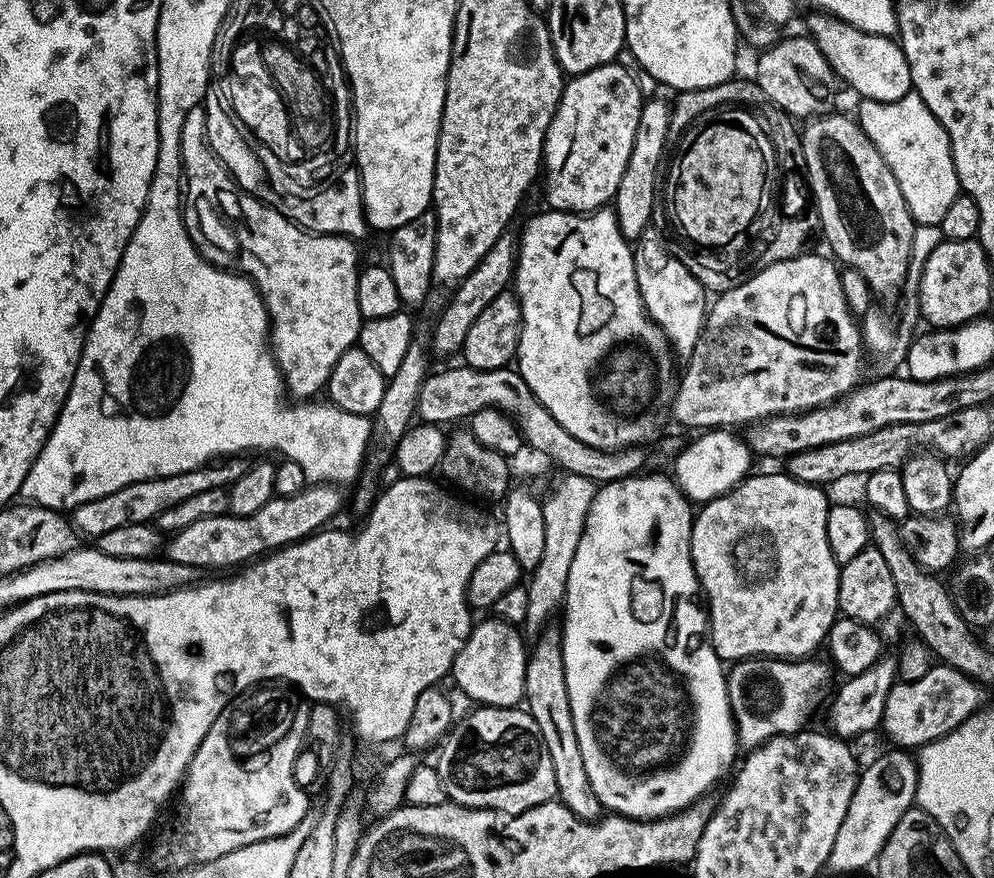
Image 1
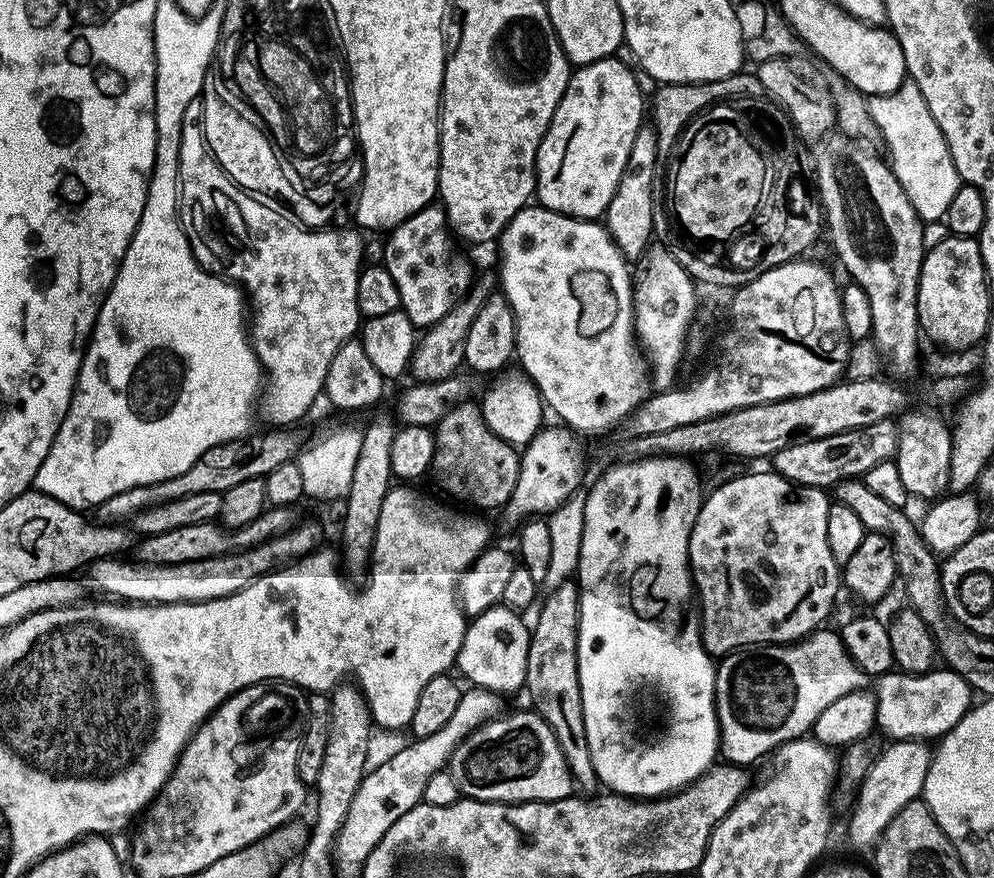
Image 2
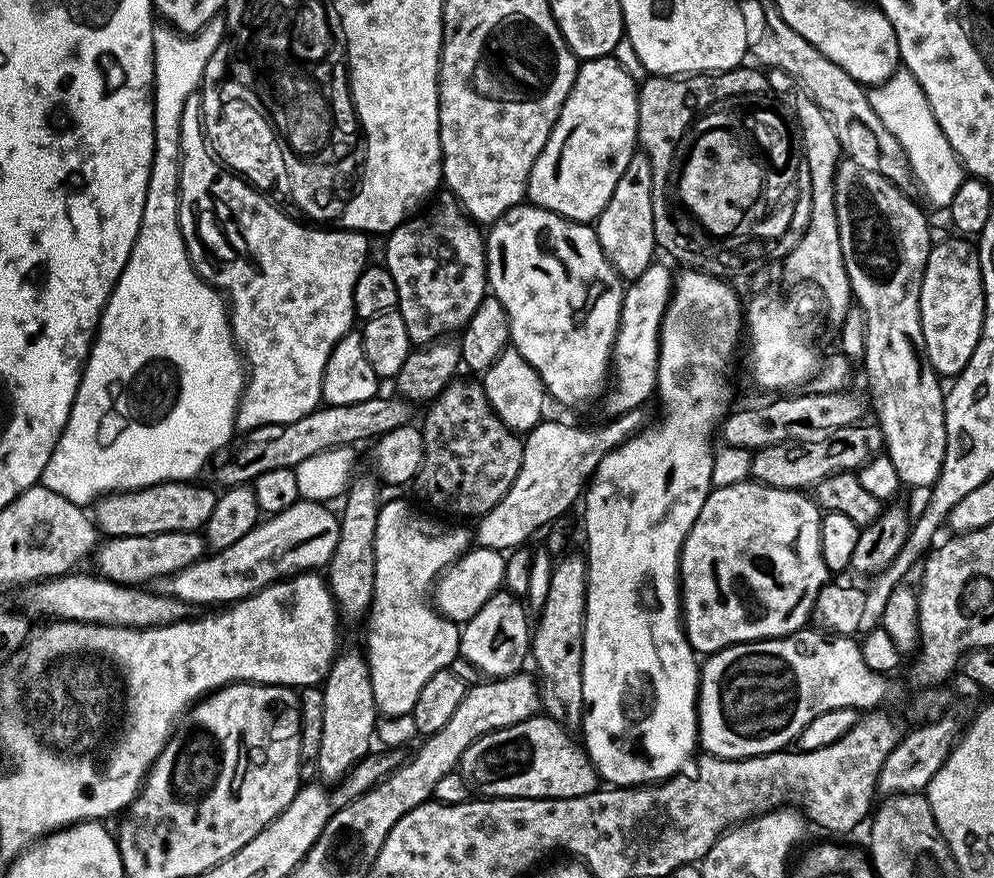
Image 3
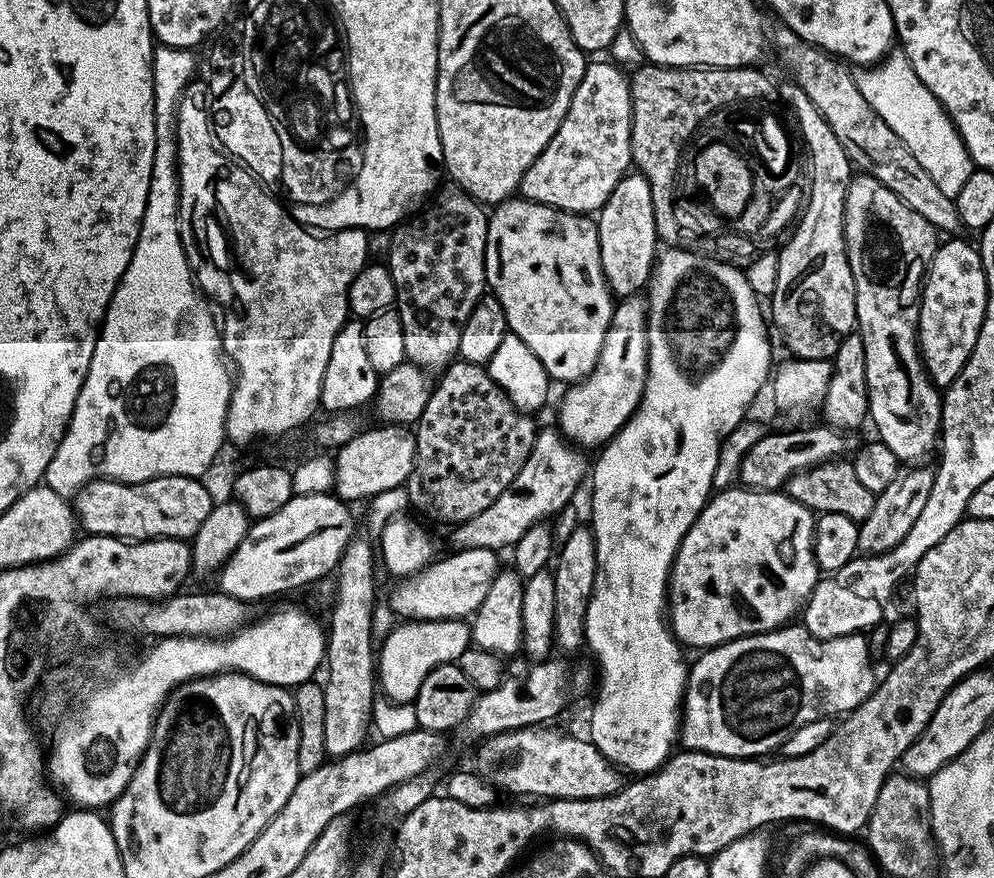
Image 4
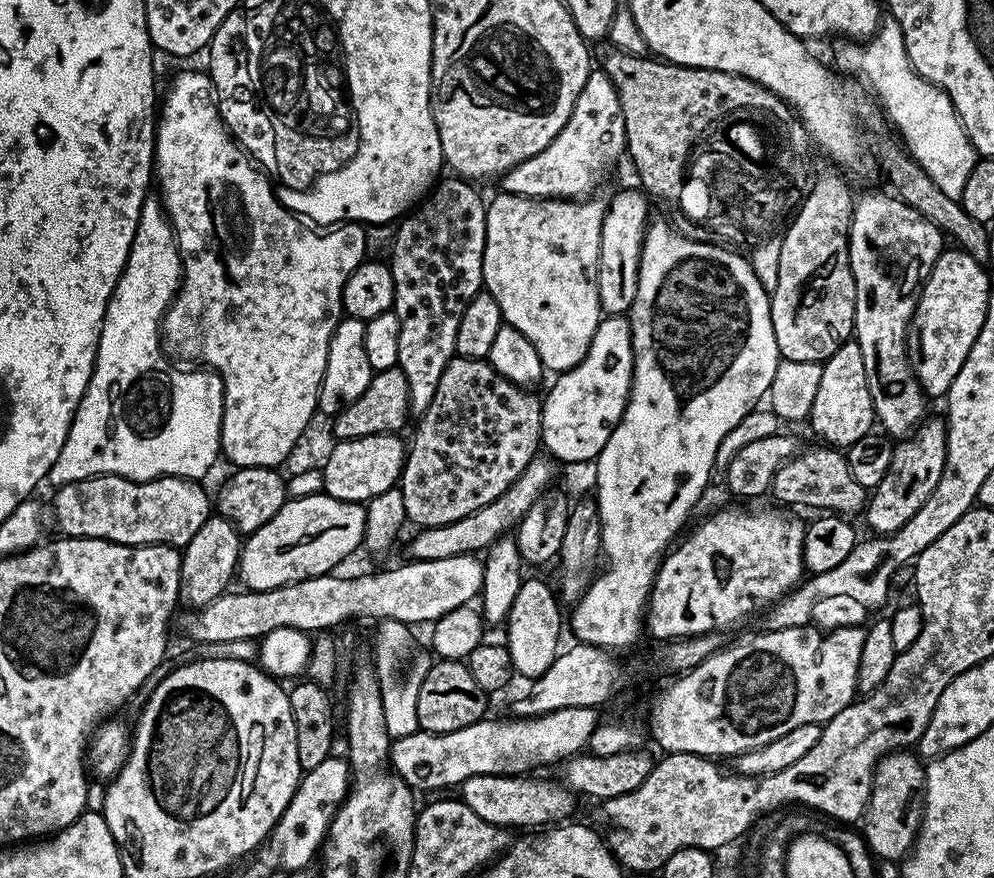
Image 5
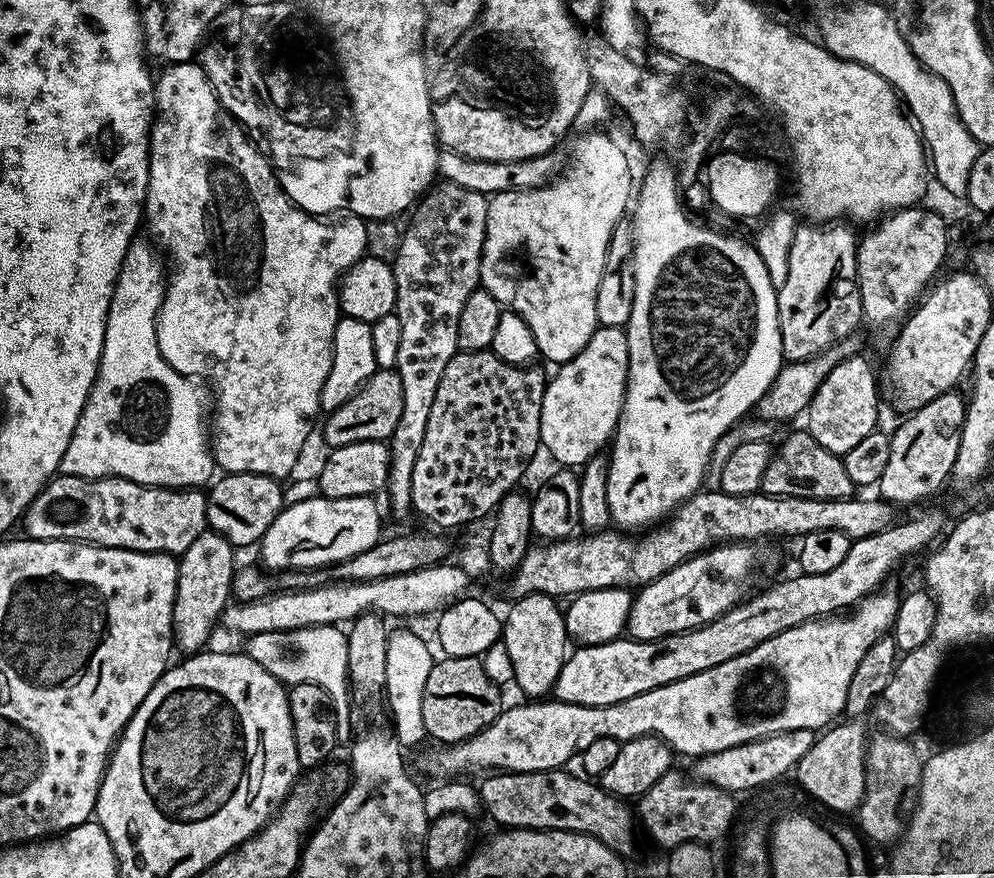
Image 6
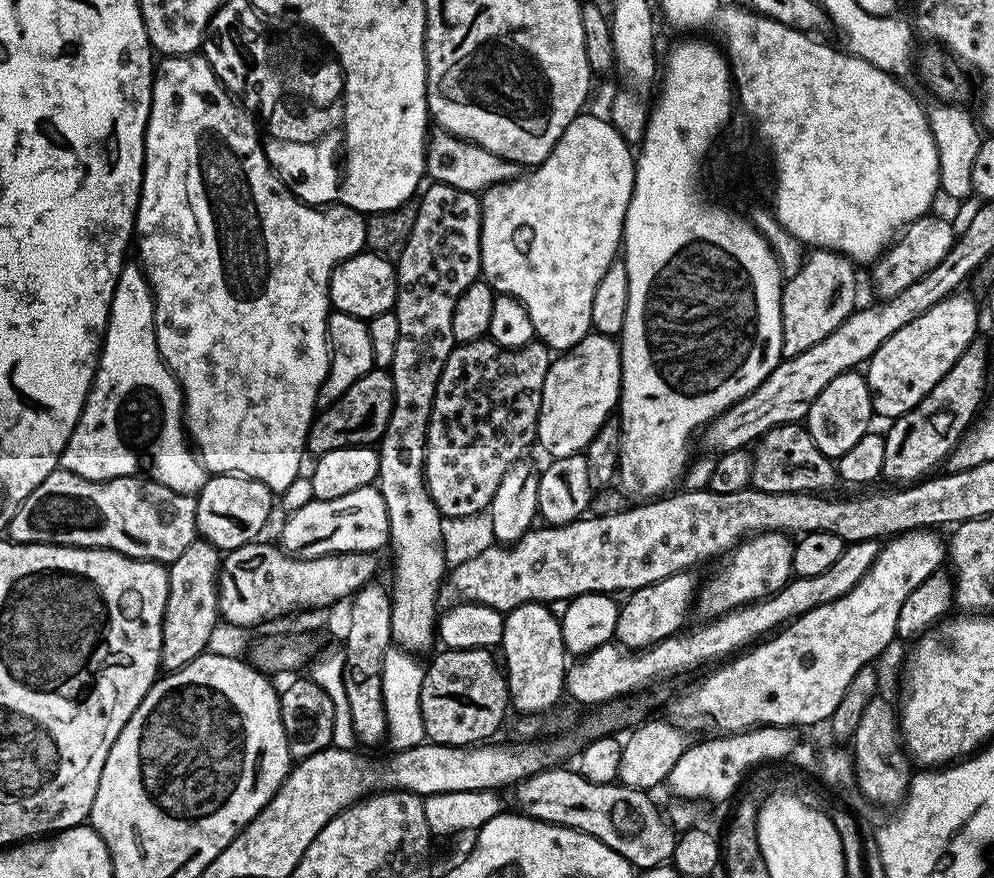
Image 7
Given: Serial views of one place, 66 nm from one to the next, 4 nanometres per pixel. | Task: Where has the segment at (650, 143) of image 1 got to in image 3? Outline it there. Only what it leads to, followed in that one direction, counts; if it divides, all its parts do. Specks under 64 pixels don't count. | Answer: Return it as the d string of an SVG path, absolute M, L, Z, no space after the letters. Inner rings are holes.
M633 152L626 170L622 170L622 178L618 178L618 186L614 186L614 194L610 194L610 202L606 202L606 210L594 221L596 237L606 258L625 282L638 279L642 270L654 262L652 255L658 252L654 230L658 208L655 203L652 205L652 164L653 157L647 152Z

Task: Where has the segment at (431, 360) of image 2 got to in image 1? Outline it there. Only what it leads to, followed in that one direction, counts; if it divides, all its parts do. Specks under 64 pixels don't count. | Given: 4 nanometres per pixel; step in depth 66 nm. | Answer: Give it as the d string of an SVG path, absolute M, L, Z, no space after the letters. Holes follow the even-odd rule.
M506 231L500 235L498 242L486 250L482 262L466 274L466 278L461 284L457 284L451 289L443 308L439 309L436 320L436 329L433 327L430 332L430 348L433 353L440 356L452 356L463 353L466 334L470 334L470 326L474 326L478 314L498 298L498 294L509 291L516 274L516 253L518 251L518 240L511 231Z

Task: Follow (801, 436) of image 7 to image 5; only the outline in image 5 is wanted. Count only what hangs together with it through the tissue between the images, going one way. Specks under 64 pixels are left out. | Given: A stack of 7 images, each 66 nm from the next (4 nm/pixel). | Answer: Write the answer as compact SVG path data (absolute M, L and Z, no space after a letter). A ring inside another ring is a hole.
M819 446L820 448L808 448L805 450L797 451L795 456L792 456L789 460L782 465L780 469L774 474L774 478L772 479L772 487L770 489L770 496L773 496L775 503L780 506L792 506L788 504L797 504L800 508L820 508L816 510L823 510L828 514L852 514L848 512L860 512L863 513L865 511L866 505L868 503L868 497L870 495L869 489L863 488L862 486L858 486L857 480L854 479L854 474L850 474L850 466L848 465L847 455L841 449L833 448L831 446Z

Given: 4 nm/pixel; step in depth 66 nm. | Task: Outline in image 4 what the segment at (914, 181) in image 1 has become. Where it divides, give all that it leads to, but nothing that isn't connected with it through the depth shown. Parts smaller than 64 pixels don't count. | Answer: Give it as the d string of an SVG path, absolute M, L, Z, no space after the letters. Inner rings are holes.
M904 51L889 52L879 64L857 71L855 78L862 98L866 98L866 102L870 102L882 122L886 122L886 126L890 126L890 130L894 130L894 134L898 134L898 138L906 142L906 150L910 150L910 154L918 158L922 170L930 174L938 190L942 190L942 194L947 196L956 197L958 190L962 190L966 178L970 178L974 170L972 159L952 125L952 119L944 111L938 98L934 98L934 94L930 94L930 90L922 86L922 78L914 74L914 66L910 66Z

